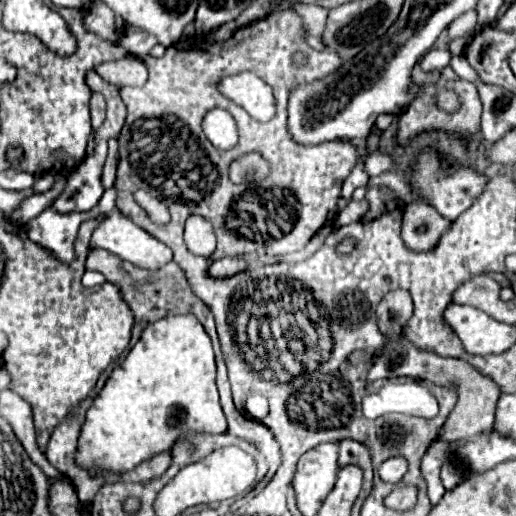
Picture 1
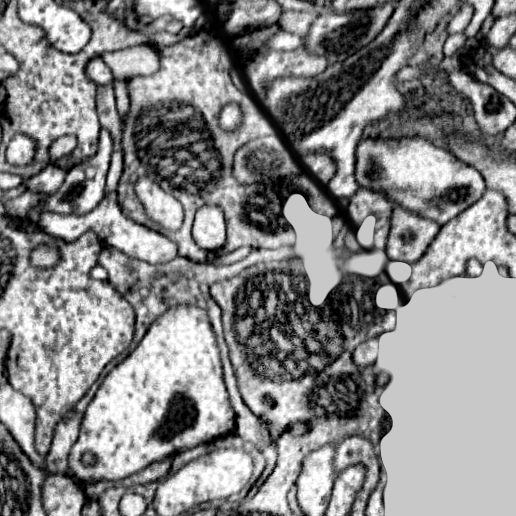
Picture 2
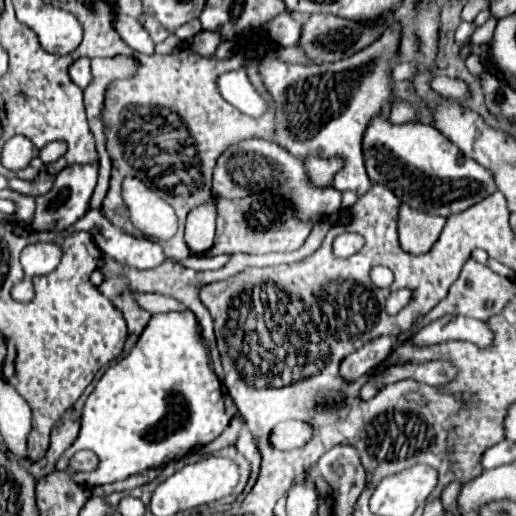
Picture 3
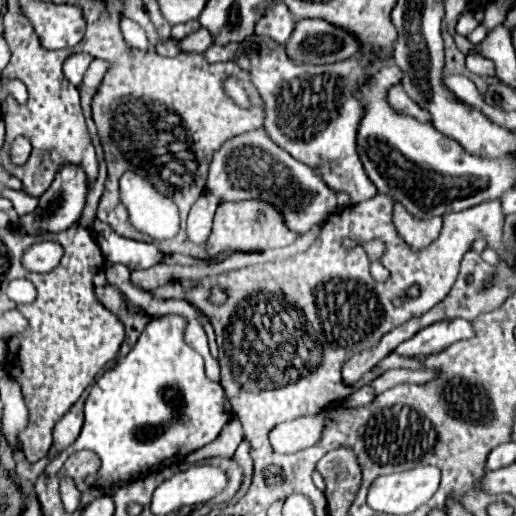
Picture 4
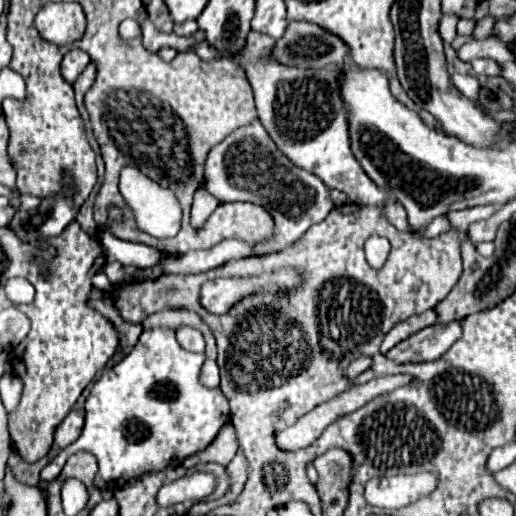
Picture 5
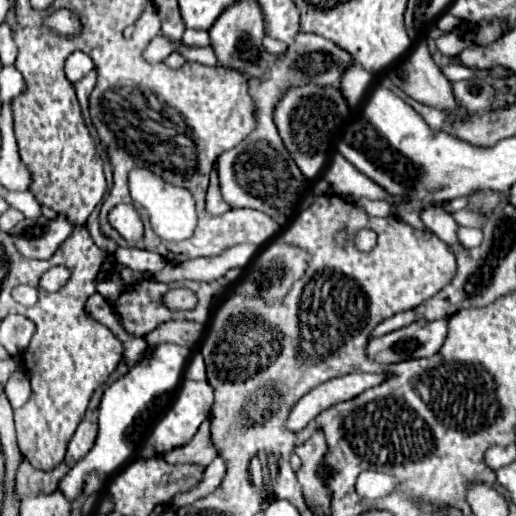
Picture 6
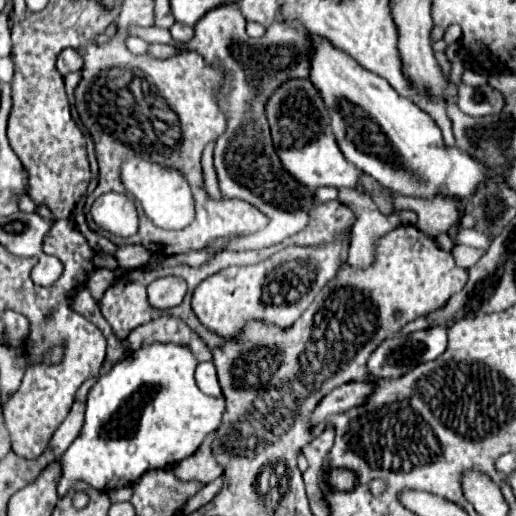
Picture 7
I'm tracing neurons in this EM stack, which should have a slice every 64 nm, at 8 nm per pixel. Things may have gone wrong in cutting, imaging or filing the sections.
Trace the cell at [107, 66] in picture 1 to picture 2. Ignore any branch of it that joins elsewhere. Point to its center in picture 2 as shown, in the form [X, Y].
[131, 63]

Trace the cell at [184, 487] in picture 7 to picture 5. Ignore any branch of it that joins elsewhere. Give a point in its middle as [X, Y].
[138, 504]

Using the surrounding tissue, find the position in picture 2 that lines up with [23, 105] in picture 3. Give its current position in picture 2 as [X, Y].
[29, 101]

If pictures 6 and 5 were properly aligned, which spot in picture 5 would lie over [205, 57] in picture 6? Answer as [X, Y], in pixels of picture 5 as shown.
[192, 48]

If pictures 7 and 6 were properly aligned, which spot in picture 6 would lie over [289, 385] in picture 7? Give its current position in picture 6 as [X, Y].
[274, 375]

